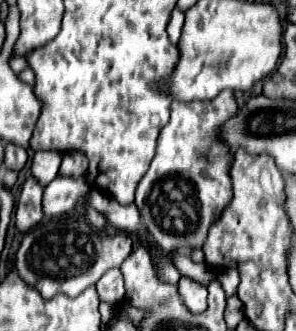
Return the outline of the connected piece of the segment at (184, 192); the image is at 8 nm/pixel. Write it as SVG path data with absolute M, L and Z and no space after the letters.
M226 91L212 101L180 103L172 101L170 121L158 137L156 155L148 173L136 189L136 207L142 223L164 253L170 249L202 247L214 217L222 213L222 205L230 201L230 157L216 141L222 121L230 119L238 109L234 93Z

